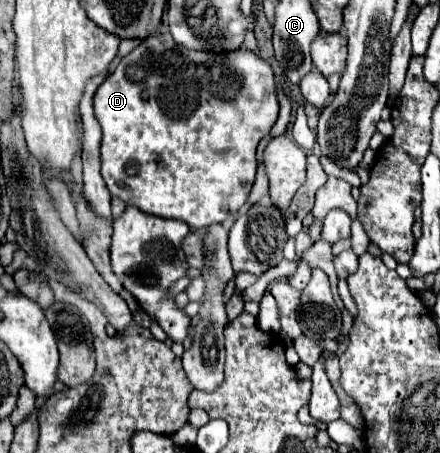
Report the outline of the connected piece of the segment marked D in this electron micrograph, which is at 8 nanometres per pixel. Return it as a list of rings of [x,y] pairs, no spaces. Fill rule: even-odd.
[[[154,33],[148,39],[144,39],[134,51],[130,51],[126,57],[122,57],[120,65],[114,73],[108,75],[108,79],[98,87],[94,95],[94,111],[102,125],[104,137],[102,137],[102,177],[110,189],[112,195],[120,197],[126,205],[134,205],[144,213],[152,213],[158,217],[168,219],[182,219],[194,229],[208,227],[212,223],[222,223],[228,215],[234,215],[240,211],[240,207],[246,203],[246,197],[254,185],[256,177],[256,147],[264,135],[270,133],[278,119],[278,99],[276,99],[276,85],[274,85],[274,73],[270,65],[260,59],[250,49],[238,49],[230,51],[226,55],[214,55],[208,51],[194,51],[186,47],[178,47],[170,33]]]

